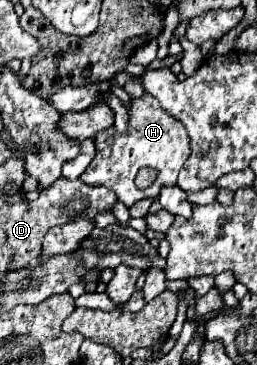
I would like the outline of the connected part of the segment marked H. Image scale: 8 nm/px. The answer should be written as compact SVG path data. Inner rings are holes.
M144 94L140 100L132 100L130 108L130 126L126 134L118 134L114 128L106 132L99 132L94 137L96 142L96 156L88 164L86 172L80 174L80 180L94 186L110 186L116 192L118 200L126 206L132 206L136 200L142 198L156 198L162 186L174 186L178 172L186 158L190 156L190 142L186 138L186 130L182 130L180 122L174 122L170 114L166 114L154 98ZM140 168L152 168L158 172L154 184L148 190L138 190L134 178Z

